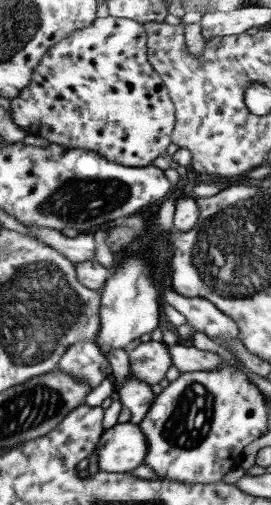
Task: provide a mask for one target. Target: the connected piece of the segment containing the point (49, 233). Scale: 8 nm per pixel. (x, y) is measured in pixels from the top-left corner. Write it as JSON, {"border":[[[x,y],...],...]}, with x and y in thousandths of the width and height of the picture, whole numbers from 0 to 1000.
{"border":[[[133,446],[89,448],[111,451],[111,465],[203,489],[207,495],[236,499],[236,505],[251,507],[251,513],[262,513],[280,527],[347,517],[354,511],[362,479],[354,479],[343,459],[303,461],[280,471],[258,471],[258,467],[244,467],[207,453]]]}

